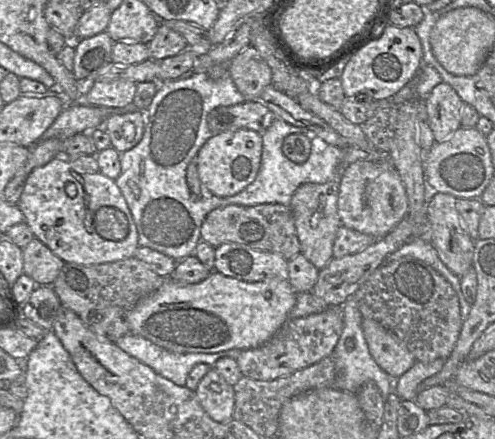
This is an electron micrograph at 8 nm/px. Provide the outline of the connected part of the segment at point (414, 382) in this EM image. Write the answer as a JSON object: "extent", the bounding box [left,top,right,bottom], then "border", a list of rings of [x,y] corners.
{"extent":[395,358,447,400],"border":[[[439,358],[429,363],[415,361],[413,366],[396,380],[395,393],[402,400],[414,400],[420,392],[421,383],[443,368],[447,358]]]}

